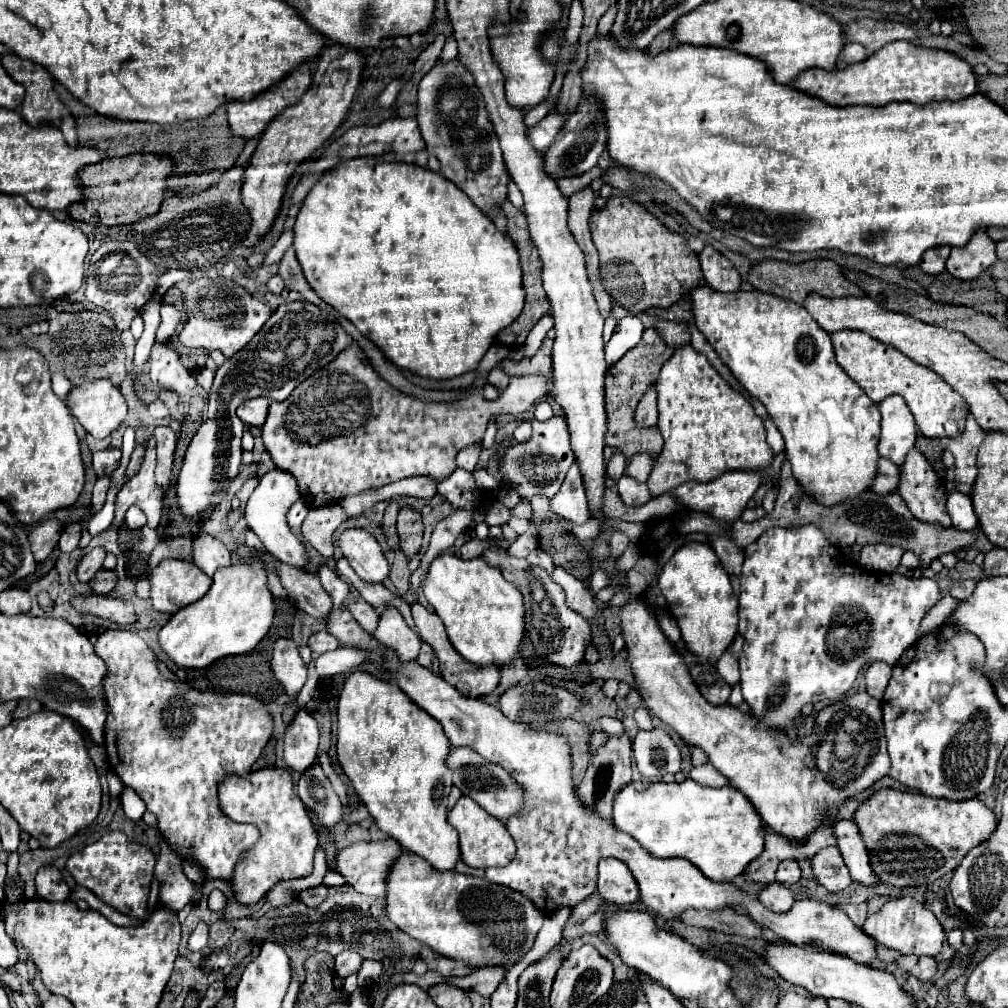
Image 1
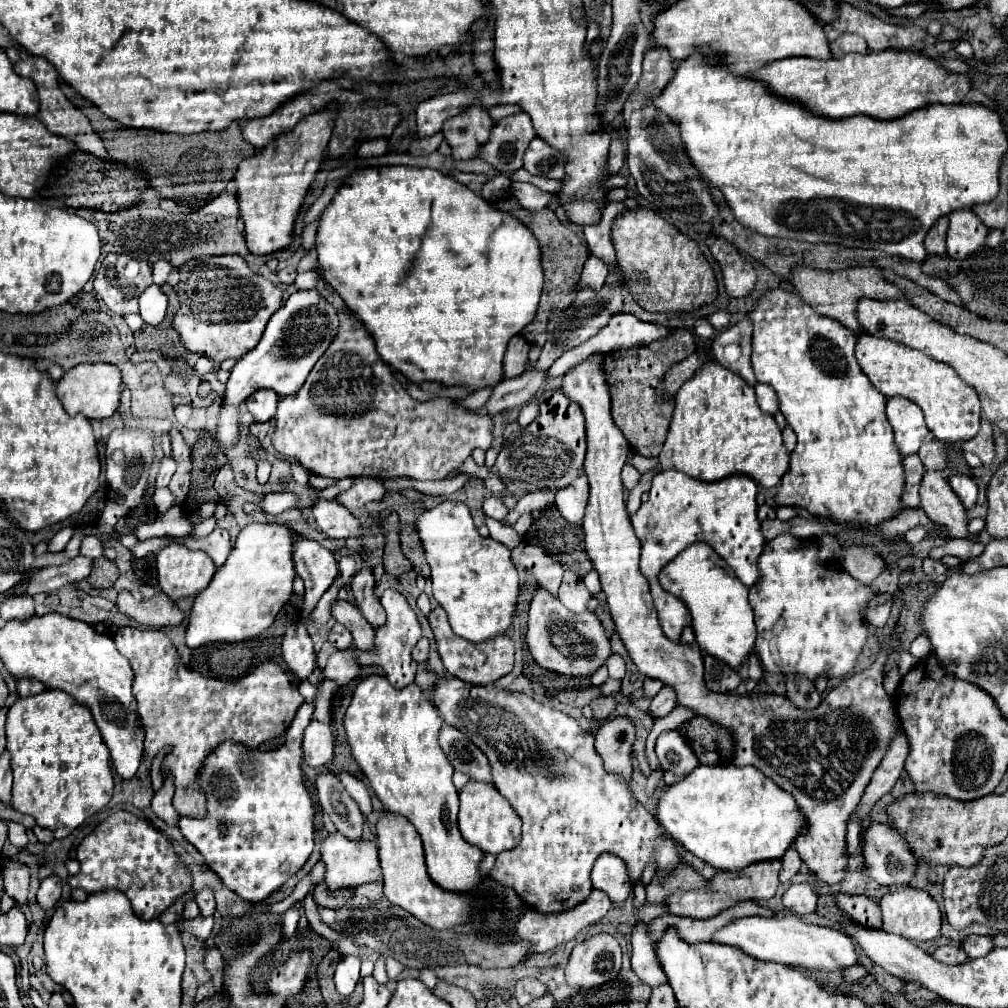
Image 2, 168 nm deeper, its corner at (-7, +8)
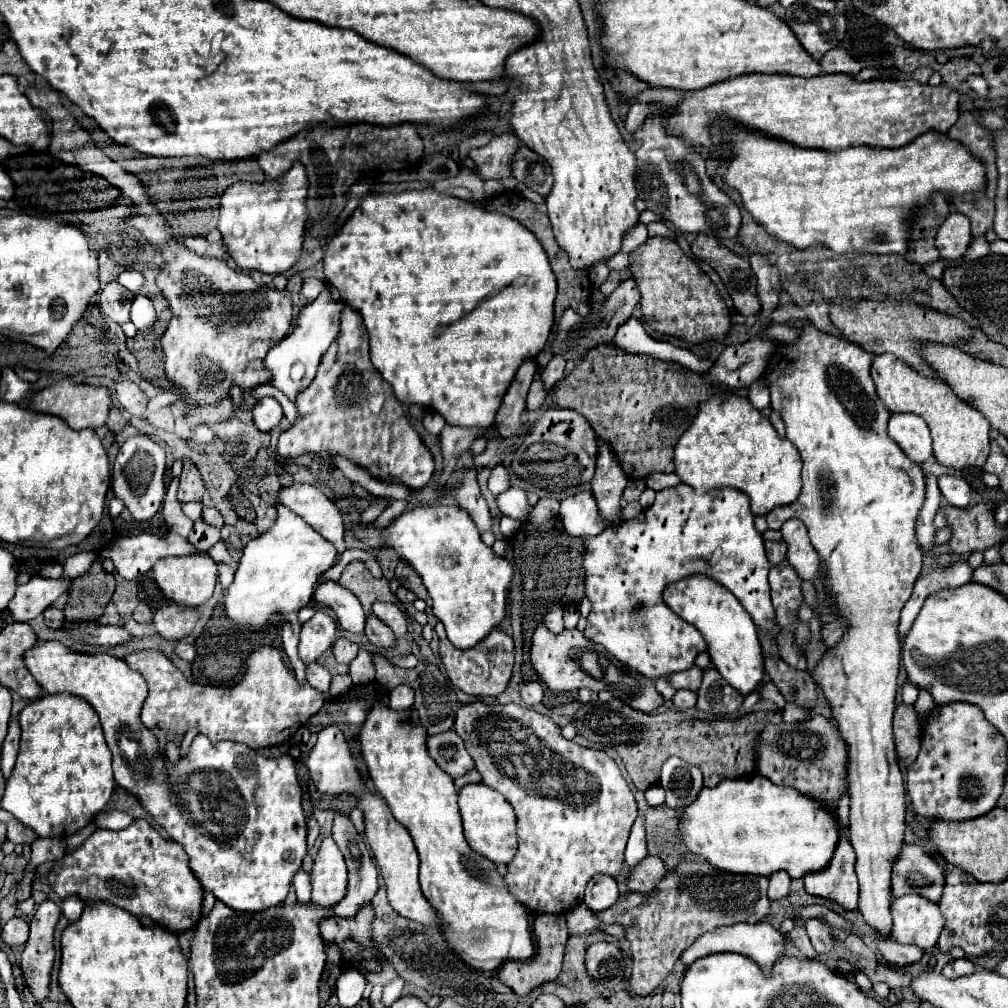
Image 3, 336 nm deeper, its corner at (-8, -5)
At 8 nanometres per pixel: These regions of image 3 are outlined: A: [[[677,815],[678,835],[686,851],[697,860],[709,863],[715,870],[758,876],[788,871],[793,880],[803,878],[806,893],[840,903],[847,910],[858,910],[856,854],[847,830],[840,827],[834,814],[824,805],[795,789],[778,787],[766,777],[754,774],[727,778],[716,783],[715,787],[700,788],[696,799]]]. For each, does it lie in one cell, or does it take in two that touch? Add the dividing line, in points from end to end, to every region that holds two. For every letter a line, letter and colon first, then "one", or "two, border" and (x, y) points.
A: two, border (840, 827), (837, 830), (834, 851), (827, 864), (801, 877)

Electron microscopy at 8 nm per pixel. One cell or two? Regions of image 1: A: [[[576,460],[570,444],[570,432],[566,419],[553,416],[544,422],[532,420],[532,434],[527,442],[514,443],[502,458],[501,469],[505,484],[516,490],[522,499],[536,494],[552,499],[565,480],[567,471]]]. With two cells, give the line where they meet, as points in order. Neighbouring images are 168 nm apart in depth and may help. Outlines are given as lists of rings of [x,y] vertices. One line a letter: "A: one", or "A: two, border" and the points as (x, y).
A: one

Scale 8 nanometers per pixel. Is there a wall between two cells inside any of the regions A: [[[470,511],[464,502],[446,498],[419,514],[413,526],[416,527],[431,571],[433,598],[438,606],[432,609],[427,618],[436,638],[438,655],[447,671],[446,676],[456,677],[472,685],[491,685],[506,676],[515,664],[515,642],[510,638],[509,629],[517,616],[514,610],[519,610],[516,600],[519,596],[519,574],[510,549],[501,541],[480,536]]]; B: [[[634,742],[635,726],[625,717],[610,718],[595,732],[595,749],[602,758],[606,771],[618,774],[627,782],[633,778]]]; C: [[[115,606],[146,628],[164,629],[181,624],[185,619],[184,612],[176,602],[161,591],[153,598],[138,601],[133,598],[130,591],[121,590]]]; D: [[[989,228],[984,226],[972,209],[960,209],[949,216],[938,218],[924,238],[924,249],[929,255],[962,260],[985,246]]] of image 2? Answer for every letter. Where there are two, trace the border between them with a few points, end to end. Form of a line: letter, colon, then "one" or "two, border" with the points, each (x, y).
A: two, border (439, 604), (451, 629), (465, 640), (478, 642), (508, 633)
B: one
C: one
D: two, border (948, 216), (948, 225), (945, 233), (946, 255)

